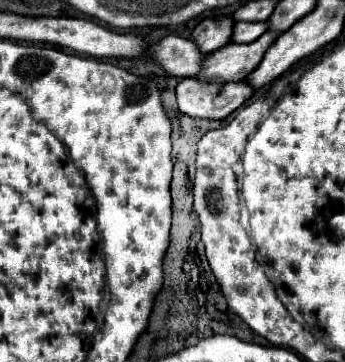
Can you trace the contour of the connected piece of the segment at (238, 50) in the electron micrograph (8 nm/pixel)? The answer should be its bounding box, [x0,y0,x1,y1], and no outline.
[197,30,279,82]

